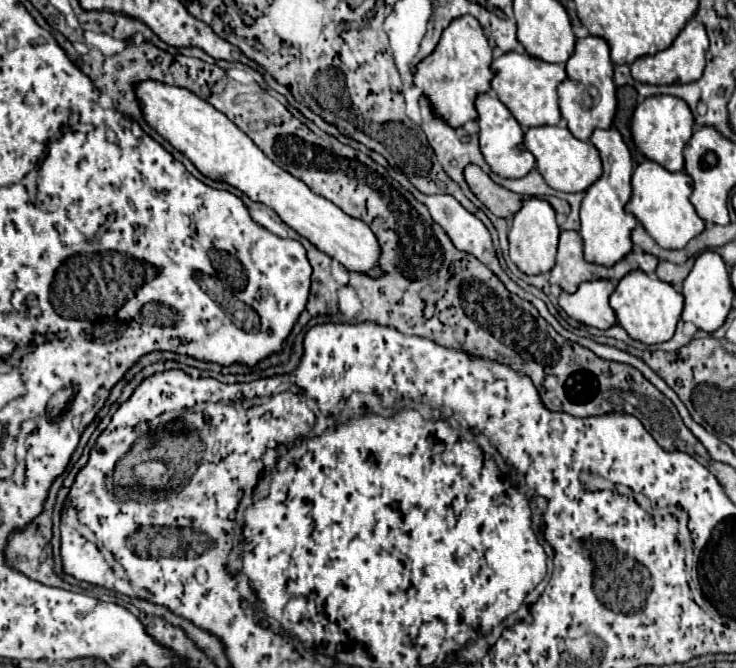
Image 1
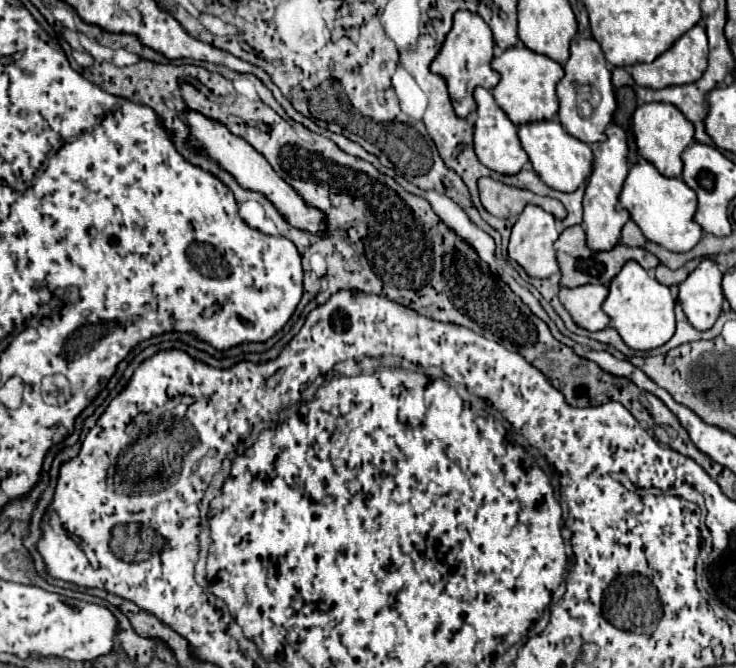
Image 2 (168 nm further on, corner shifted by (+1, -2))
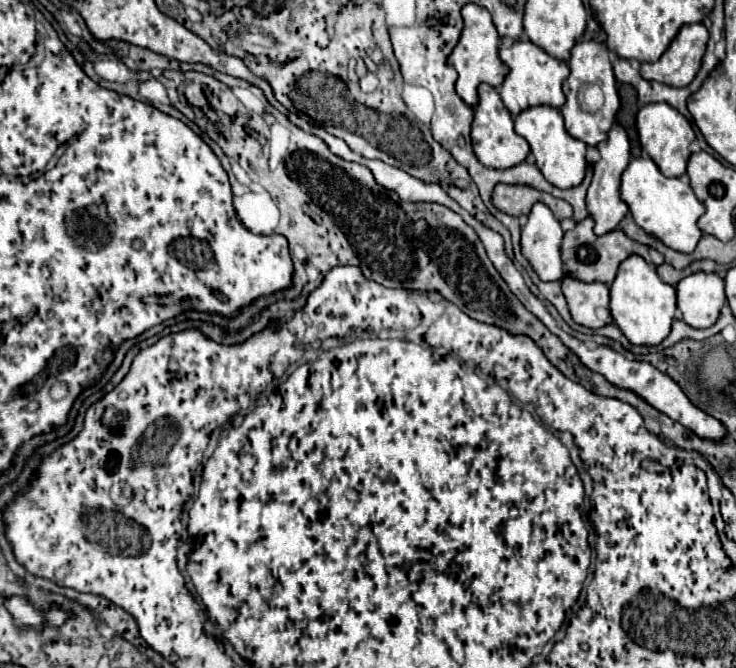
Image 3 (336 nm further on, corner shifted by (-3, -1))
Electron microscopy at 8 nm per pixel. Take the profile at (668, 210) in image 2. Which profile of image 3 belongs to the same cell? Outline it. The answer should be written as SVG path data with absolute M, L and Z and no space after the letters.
M643 155L643 157L631 159L631 163L627 165L621 177L621 197L629 205L629 211L635 223L641 229L645 229L649 235L661 239L667 247L681 253L691 253L695 249L697 241L703 235L697 227L697 219L705 213L705 207L695 197L687 179L665 177L657 169L657 165L647 155Z

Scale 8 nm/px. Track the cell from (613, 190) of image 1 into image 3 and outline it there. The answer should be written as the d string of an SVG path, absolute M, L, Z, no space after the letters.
M613 125L607 133L607 139L601 141L597 145L597 151L601 155L599 161L593 163L593 181L589 185L589 191L587 191L587 211L591 213L591 217L595 219L595 233L597 235L603 235L603 233L609 233L613 231L619 221L629 213L625 201L621 199L619 195L619 183L621 183L621 173L625 171L625 167L629 165L629 139L627 139L627 133L621 125Z

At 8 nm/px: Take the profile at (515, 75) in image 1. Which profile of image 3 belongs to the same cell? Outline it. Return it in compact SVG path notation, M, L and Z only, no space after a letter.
M529 39L515 41L509 47L501 47L499 57L509 67L509 73L505 75L503 85L499 87L499 95L513 117L517 117L527 107L535 107L535 105L561 107L565 103L563 81L569 77L569 67L565 61L553 59L541 47L533 45Z

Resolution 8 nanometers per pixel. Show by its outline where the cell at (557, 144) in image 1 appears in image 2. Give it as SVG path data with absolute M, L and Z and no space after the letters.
M543 120L543 122L531 122L519 126L519 140L529 154L529 160L533 164L533 170L537 176L553 190L559 192L575 192L591 174L593 170L593 152L591 148L573 138L563 130L563 126L555 120Z

